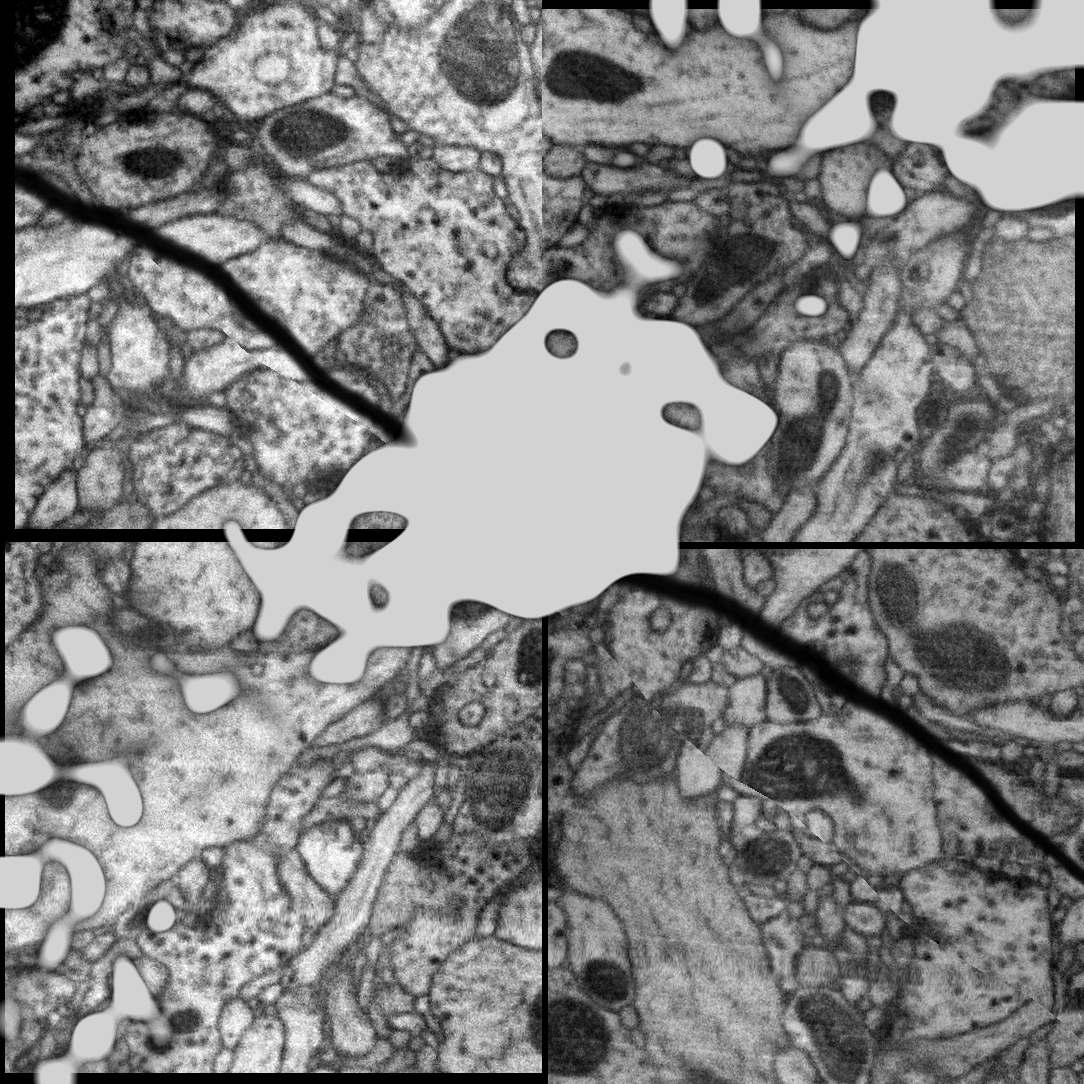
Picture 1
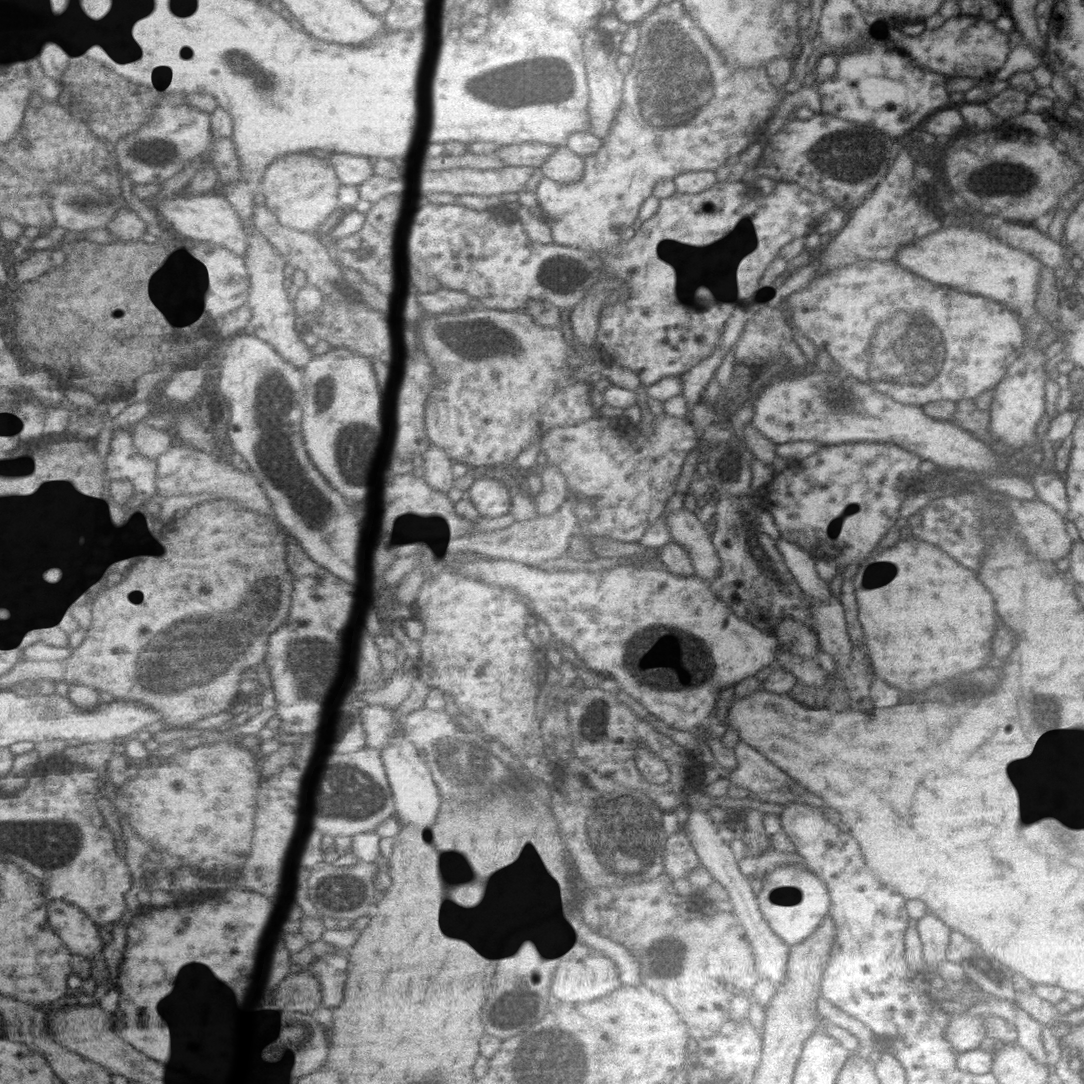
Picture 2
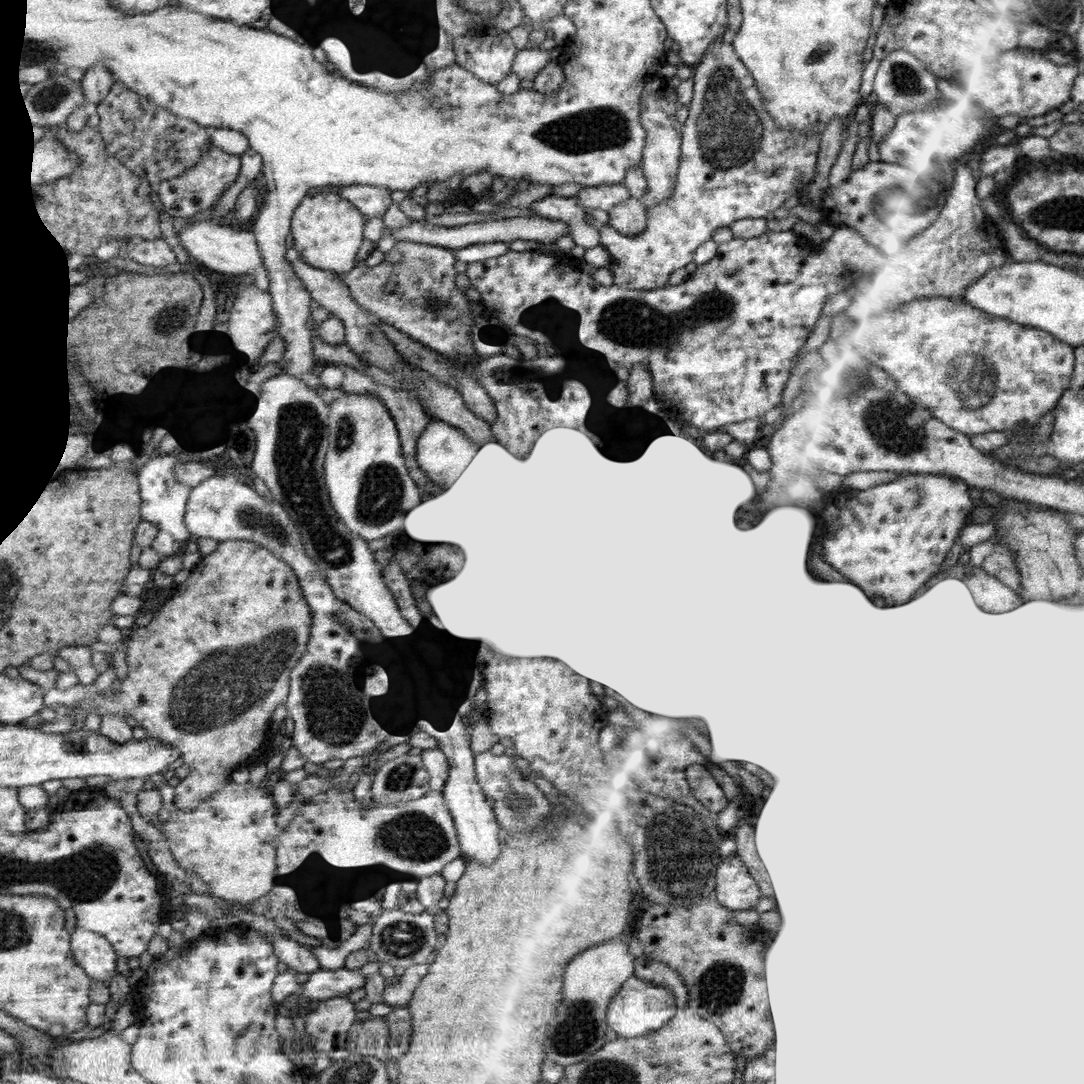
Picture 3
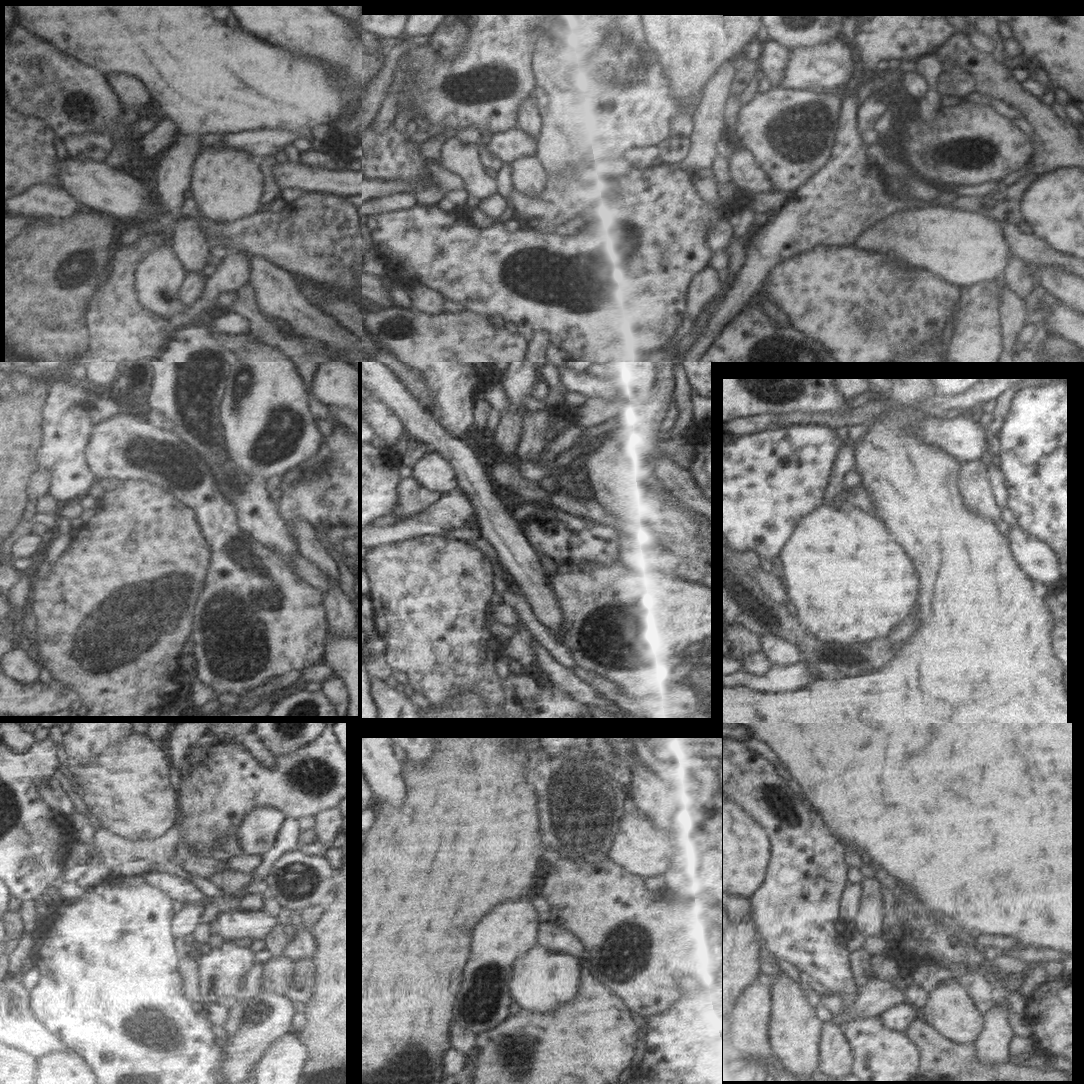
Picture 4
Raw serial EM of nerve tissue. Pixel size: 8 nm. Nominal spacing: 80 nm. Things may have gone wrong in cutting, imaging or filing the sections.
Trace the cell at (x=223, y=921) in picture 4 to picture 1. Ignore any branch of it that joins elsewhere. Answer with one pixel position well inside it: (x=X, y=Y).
(x=865, y=919)

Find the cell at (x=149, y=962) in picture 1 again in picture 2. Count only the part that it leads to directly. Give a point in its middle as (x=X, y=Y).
(x=964, y=1032)

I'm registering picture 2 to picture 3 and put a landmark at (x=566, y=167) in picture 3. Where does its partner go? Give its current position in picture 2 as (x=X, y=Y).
(x=500, y=120)

